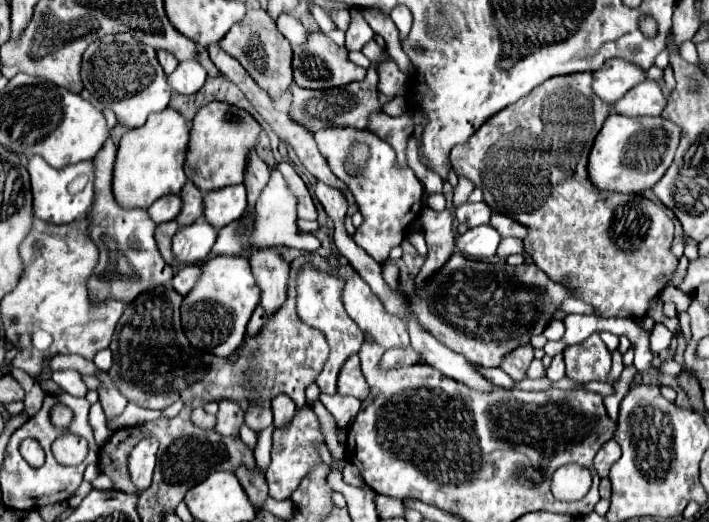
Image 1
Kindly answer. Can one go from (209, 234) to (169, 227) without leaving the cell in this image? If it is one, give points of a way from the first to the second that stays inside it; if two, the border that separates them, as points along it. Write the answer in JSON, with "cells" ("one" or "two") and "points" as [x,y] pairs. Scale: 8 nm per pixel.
{"cells":"two","points":[[175,261],[173,259],[172,254],[172,238],[174,237],[174,234],[176,234],[176,232],[179,230],[179,227]]}

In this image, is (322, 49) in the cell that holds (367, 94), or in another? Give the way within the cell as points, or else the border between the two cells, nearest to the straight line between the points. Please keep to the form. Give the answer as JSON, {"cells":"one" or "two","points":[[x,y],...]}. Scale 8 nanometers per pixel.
{"cells":"two","points":[[293,85],[313,89],[313,91],[345,86],[350,84],[350,82],[362,81],[366,77],[367,69]]}

